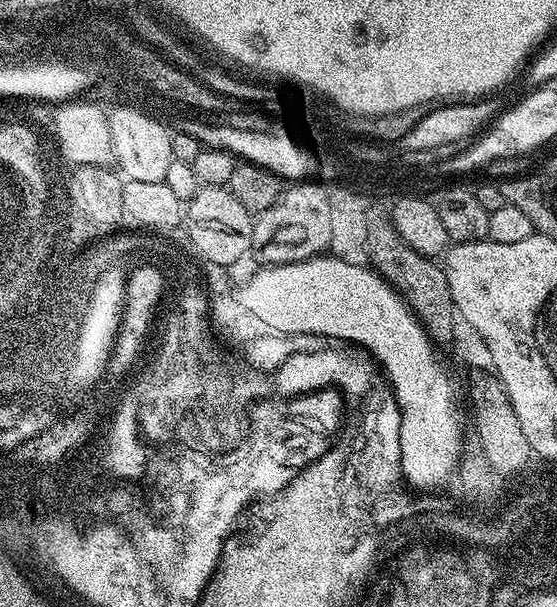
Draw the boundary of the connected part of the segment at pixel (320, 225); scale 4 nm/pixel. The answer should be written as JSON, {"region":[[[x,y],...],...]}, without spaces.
{"region":[[[304,181],[294,183],[280,193],[274,204],[258,213],[252,221],[251,249],[260,265],[283,265],[285,263],[303,262],[305,259],[322,255],[329,247],[331,240],[331,209],[329,207],[329,193],[326,187],[321,187],[317,182]]]}

